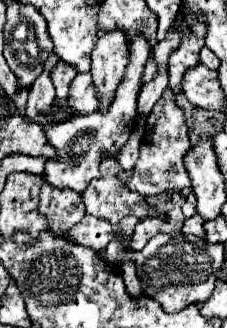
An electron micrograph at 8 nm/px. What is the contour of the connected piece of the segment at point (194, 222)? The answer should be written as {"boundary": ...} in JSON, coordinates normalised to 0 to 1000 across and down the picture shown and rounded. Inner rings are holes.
{"boundary":[[[863,649],[863,655],[846,655],[837,668],[819,668],[811,674],[811,692],[802,692],[802,710],[846,710],[846,716],[863,716],[863,723],[907,723],[907,710],[899,710],[899,668]]]}

